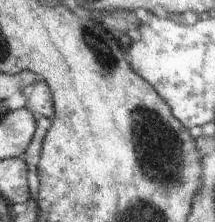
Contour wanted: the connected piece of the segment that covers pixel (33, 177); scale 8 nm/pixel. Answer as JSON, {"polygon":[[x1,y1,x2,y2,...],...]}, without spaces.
{"polygon":[[37,116,39,119,39,130,32,145,28,148,24,158,28,161,28,185,30,185,30,194,32,199,39,198,41,186,40,162,43,159,43,147,48,133,50,133,53,120,46,117]]}

